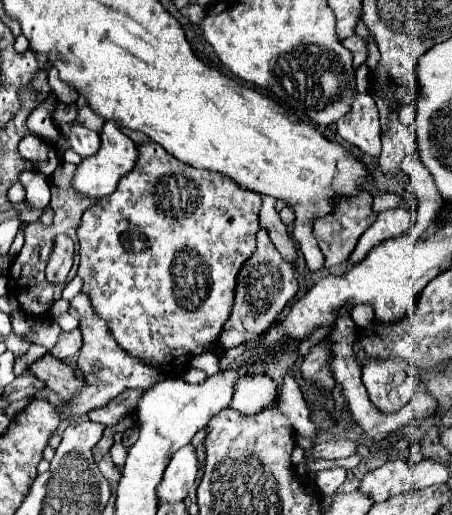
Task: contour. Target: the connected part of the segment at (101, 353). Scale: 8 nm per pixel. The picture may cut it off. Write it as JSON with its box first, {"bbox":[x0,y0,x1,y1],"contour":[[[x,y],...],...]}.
{"bbox":[68,294,164,416],"contour":[[[78,294],[70,306],[82,316],[82,322],[80,322],[80,330],[82,330],[82,336],[84,336],[84,344],[82,344],[82,350],[78,354],[78,372],[82,372],[82,378],[86,380],[86,388],[82,390],[82,396],[74,398],[70,402],[70,408],[68,408],[68,414],[70,416],[82,416],[82,414],[88,414],[90,410],[94,408],[102,408],[106,406],[112,398],[116,398],[120,392],[128,390],[128,388],[136,388],[136,390],[148,390],[152,388],[156,382],[164,380],[162,378],[162,368],[150,364],[150,362],[144,362],[142,358],[136,358],[132,356],[130,352],[122,350],[108,334],[106,330],[106,324],[100,320],[100,318],[94,318],[92,310],[90,310],[90,300],[86,298],[86,294]]]}

